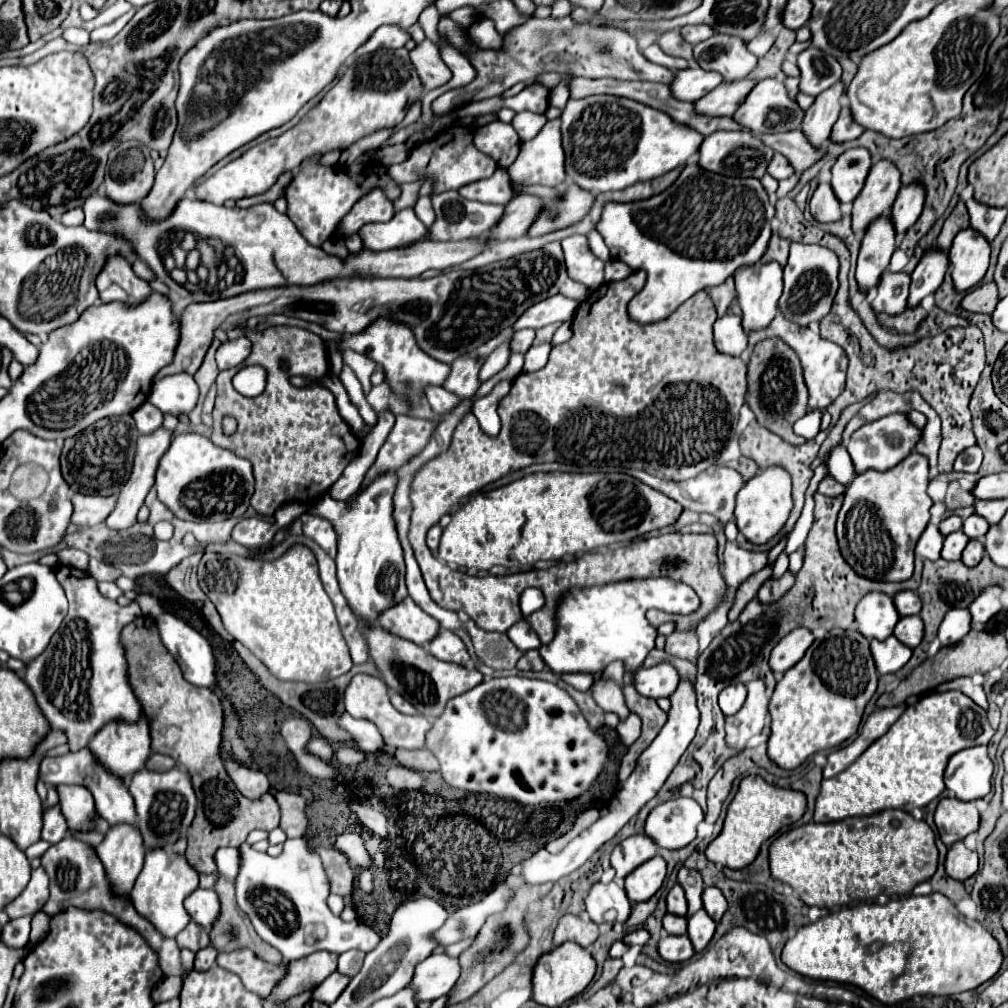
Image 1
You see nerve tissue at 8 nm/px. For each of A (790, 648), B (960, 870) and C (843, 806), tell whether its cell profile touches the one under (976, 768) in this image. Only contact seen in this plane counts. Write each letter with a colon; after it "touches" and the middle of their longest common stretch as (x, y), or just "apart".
A: apart
B: apart
C: touches (955, 753)

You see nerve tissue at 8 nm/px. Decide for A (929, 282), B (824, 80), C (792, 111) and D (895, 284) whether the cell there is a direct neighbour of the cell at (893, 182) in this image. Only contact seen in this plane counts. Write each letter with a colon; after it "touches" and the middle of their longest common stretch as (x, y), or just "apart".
A: apart
B: apart
C: apart
D: apart

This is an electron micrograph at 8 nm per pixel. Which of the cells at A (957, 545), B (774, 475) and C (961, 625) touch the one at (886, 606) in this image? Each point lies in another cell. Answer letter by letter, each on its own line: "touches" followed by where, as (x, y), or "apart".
A: apart
B: apart
C: apart

